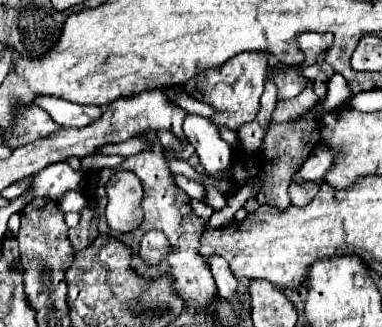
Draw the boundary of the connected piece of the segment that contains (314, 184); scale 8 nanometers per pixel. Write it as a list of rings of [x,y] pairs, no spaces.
[[[311,181],[311,183],[291,183],[291,187],[289,187],[289,197],[291,197],[291,203],[293,205],[299,205],[299,207],[303,207],[303,205],[307,205],[315,195],[317,195],[317,191],[319,191],[319,181]]]

